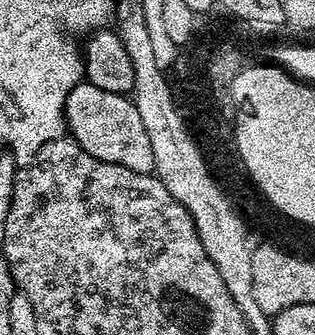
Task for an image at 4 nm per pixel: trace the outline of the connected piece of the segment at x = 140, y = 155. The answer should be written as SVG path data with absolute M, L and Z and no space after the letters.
M81 82L70 92L70 98L66 100L64 122L72 139L78 142L78 146L82 146L82 150L86 150L86 154L94 154L94 158L102 158L102 162L114 162L118 166L126 166L126 170L138 170L138 174L155 173L154 150L150 147L146 125L142 123L138 110L127 95L110 90L98 90L98 86Z

